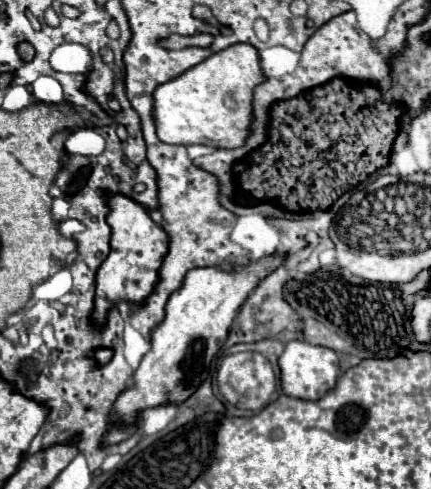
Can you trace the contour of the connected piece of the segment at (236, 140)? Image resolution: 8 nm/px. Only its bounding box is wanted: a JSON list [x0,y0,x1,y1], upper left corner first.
[154,43,266,149]

